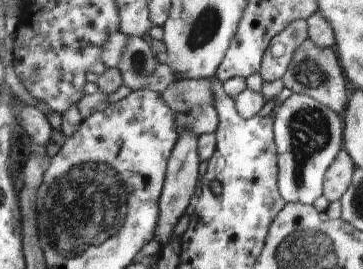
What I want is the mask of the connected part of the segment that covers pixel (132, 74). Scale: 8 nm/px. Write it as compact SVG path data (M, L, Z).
M129 36L116 68L120 70L123 85L133 92L147 87L149 75L158 63L144 37Z

